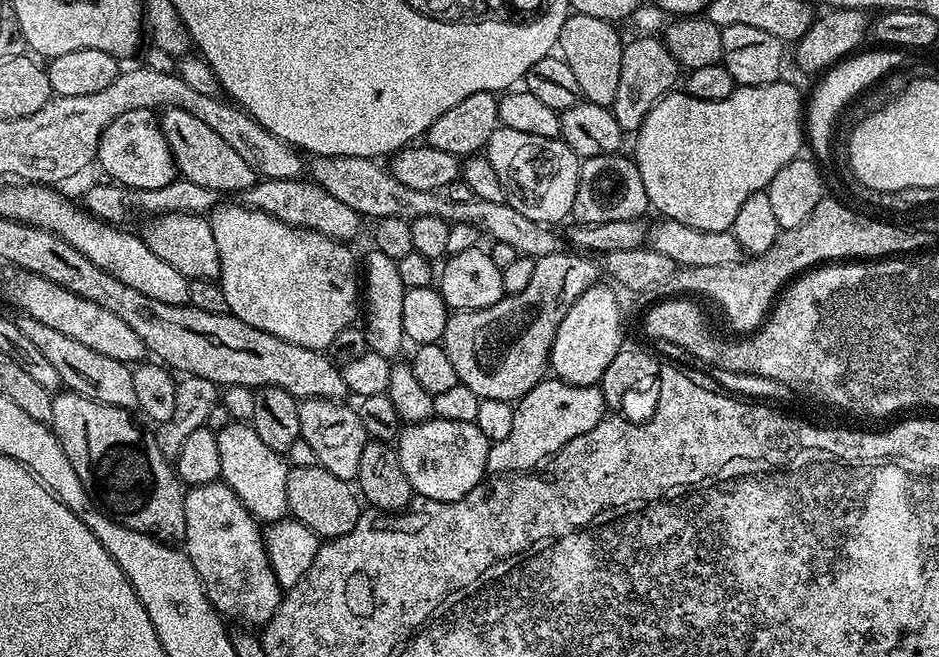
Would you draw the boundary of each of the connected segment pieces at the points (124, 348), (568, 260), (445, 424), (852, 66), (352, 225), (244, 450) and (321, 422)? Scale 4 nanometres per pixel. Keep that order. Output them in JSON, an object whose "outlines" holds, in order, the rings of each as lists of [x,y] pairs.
{"outlines":[[[[23,270],[9,271],[9,276],[4,280],[4,296],[23,315],[42,322],[45,326],[59,330],[61,334],[67,334],[75,338],[90,350],[98,350],[98,354],[106,354],[106,358],[121,360],[126,365],[140,362],[145,359],[146,349],[142,338],[122,322],[122,318],[110,314],[110,310],[102,310],[98,302],[90,302],[70,290],[66,286],[58,286],[58,282],[50,282],[33,272]]],[[[572,250],[546,254],[536,260],[534,274],[530,277],[530,286],[526,286],[526,290],[520,290],[518,294],[505,294],[498,302],[494,302],[494,306],[465,312],[453,311],[446,322],[442,343],[460,383],[470,386],[470,390],[474,390],[474,394],[478,394],[481,400],[515,402],[522,399],[540,380],[545,379],[552,358],[552,343],[558,334],[558,326],[562,326],[562,318],[566,318],[570,306],[578,302],[583,292],[601,279],[601,269],[597,261],[595,264],[592,260],[595,259]]],[[[433,418],[423,420],[420,424],[409,424],[401,427],[400,435],[394,444],[402,470],[406,470],[406,478],[410,478],[410,486],[417,497],[425,500],[440,500],[454,502],[460,500],[474,486],[478,486],[485,479],[488,472],[488,449],[490,441],[482,434],[478,425],[470,422],[454,422]]],[[[878,46],[873,49],[857,51],[828,69],[819,77],[816,82],[818,84],[815,86],[810,98],[807,97],[805,105],[805,137],[808,147],[810,146],[813,152],[811,155],[817,161],[829,158],[834,126],[835,124],[837,126],[845,107],[863,91],[877,83],[879,79],[907,65],[907,53],[903,49],[889,48],[887,46]]],[[[308,178],[298,180],[257,179],[255,186],[243,192],[242,200],[248,207],[257,208],[259,212],[270,214],[290,226],[309,228],[318,234],[330,237],[331,240],[352,242],[352,239],[359,234],[360,224],[362,224],[361,216],[350,206],[338,202],[338,198],[334,198],[334,194],[326,194],[326,190],[322,190],[322,186],[318,186]]],[[[229,422],[216,432],[220,455],[220,480],[250,510],[250,514],[261,522],[283,520],[289,515],[286,502],[286,478],[289,463],[281,453],[270,450],[248,422]]],[[[304,398],[300,405],[300,439],[310,442],[316,455],[316,463],[330,474],[349,482],[355,481],[358,474],[358,461],[362,450],[370,439],[368,431],[362,426],[355,407],[340,400]]]]}

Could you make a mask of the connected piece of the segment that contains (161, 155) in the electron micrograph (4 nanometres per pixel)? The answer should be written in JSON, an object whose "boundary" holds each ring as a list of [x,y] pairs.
{"boundary":[[[150,108],[118,114],[118,118],[114,118],[114,122],[110,122],[100,135],[96,160],[104,167],[104,172],[108,175],[105,177],[125,188],[135,188],[138,192],[158,190],[178,176],[176,163],[160,128],[157,113]]]}

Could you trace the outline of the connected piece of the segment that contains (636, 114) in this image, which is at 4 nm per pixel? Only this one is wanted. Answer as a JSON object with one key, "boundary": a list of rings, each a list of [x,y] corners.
{"boundary":[[[640,34],[636,38],[637,40],[632,41],[629,39],[622,50],[622,71],[618,77],[618,91],[611,106],[614,118],[625,134],[640,131],[646,114],[650,114],[654,105],[677,87],[678,77],[682,72],[663,39],[652,34]]]}

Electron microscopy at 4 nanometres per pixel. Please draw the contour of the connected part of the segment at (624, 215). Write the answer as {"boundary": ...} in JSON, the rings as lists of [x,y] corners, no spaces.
{"boundary":[[[611,152],[610,154],[602,154],[601,156],[586,156],[581,159],[580,162],[580,173],[578,174],[578,194],[574,194],[574,206],[572,207],[572,215],[571,219],[578,224],[597,224],[598,222],[622,222],[623,220],[638,220],[641,219],[645,214],[644,211],[649,211],[650,205],[648,199],[646,198],[646,186],[642,186],[642,174],[638,174],[638,166],[636,165],[635,159],[629,158],[628,160],[624,157],[624,154],[617,154],[615,152]]]}

